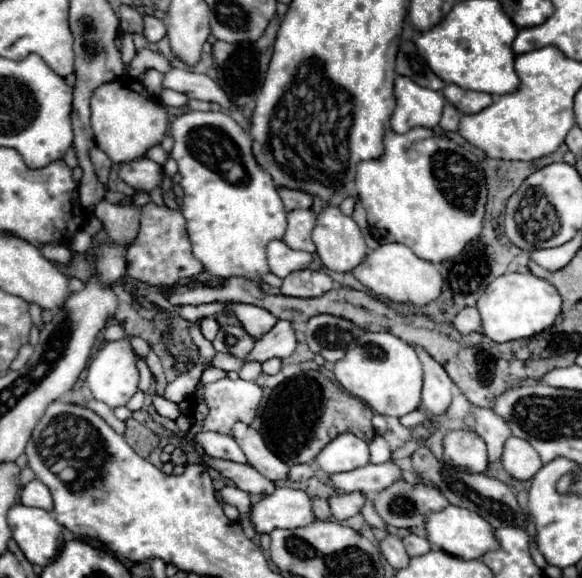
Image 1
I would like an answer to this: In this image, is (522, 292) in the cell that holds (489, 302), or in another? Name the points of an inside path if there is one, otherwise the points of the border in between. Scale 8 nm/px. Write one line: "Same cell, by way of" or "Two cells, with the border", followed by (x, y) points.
Same cell, by way of (505, 305)

